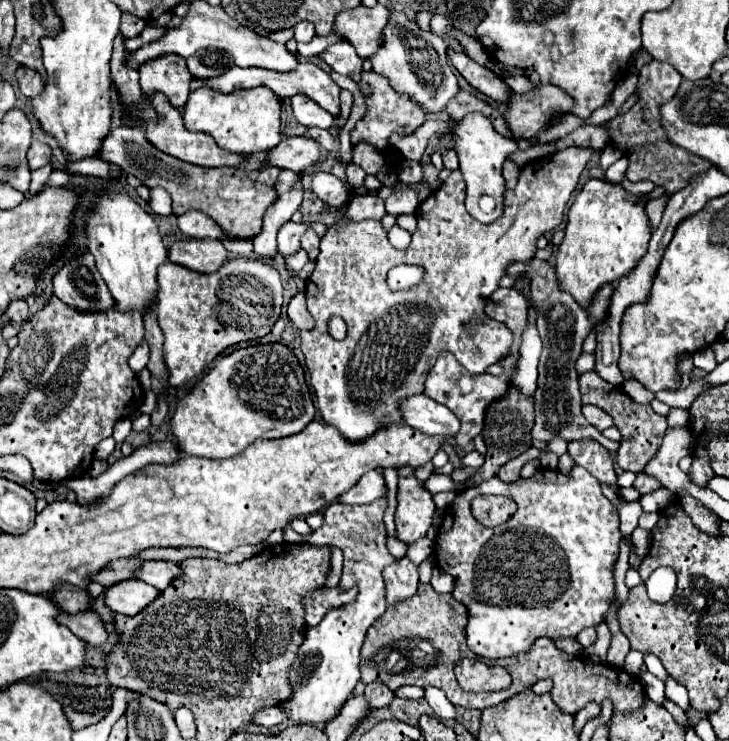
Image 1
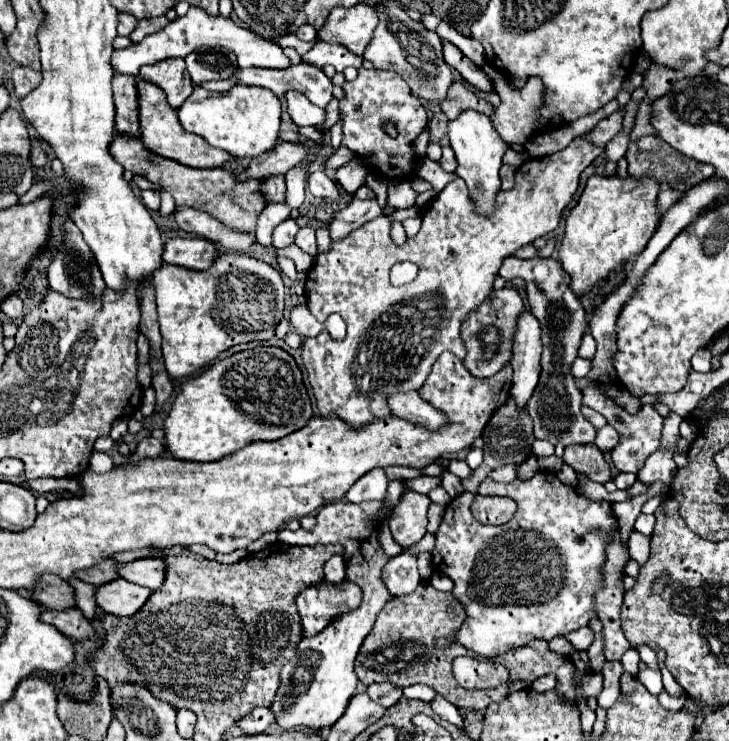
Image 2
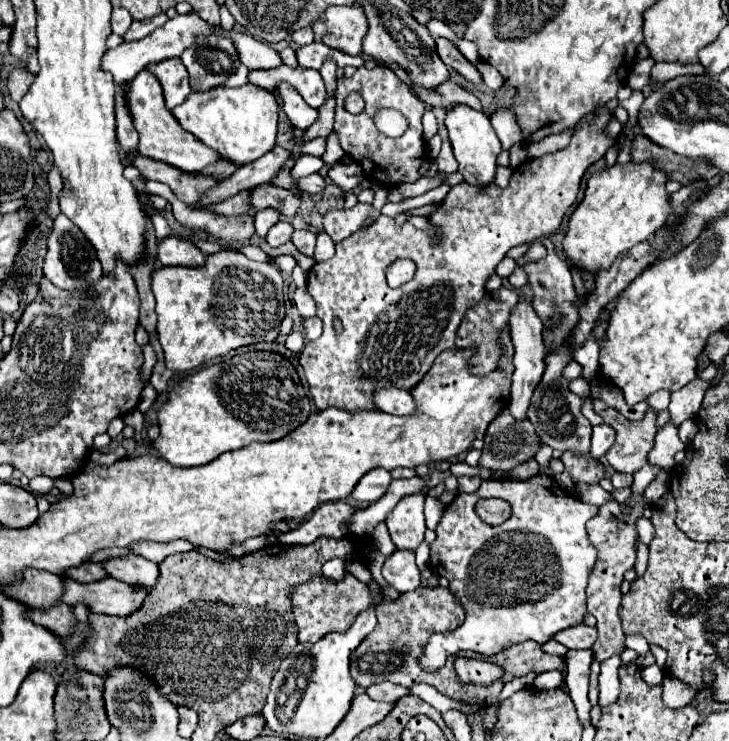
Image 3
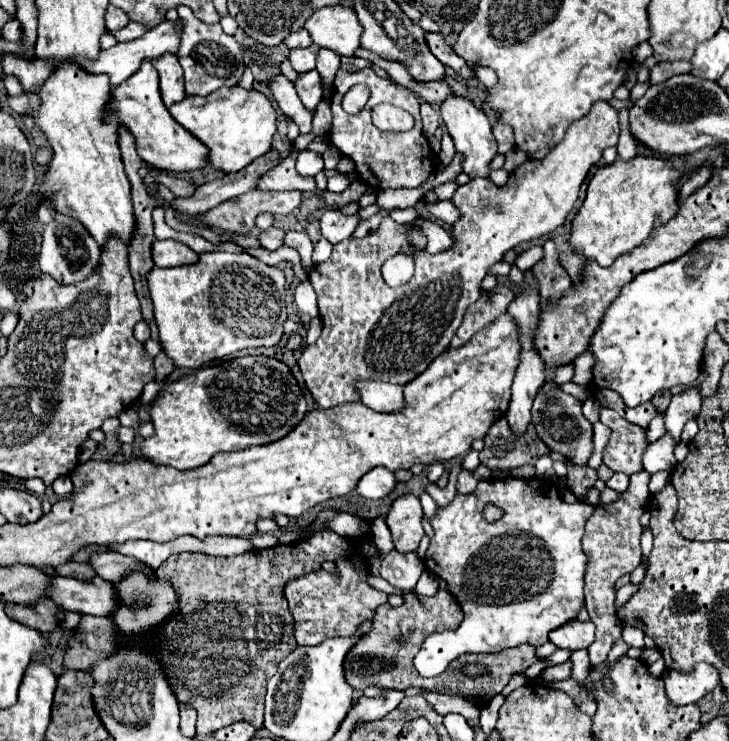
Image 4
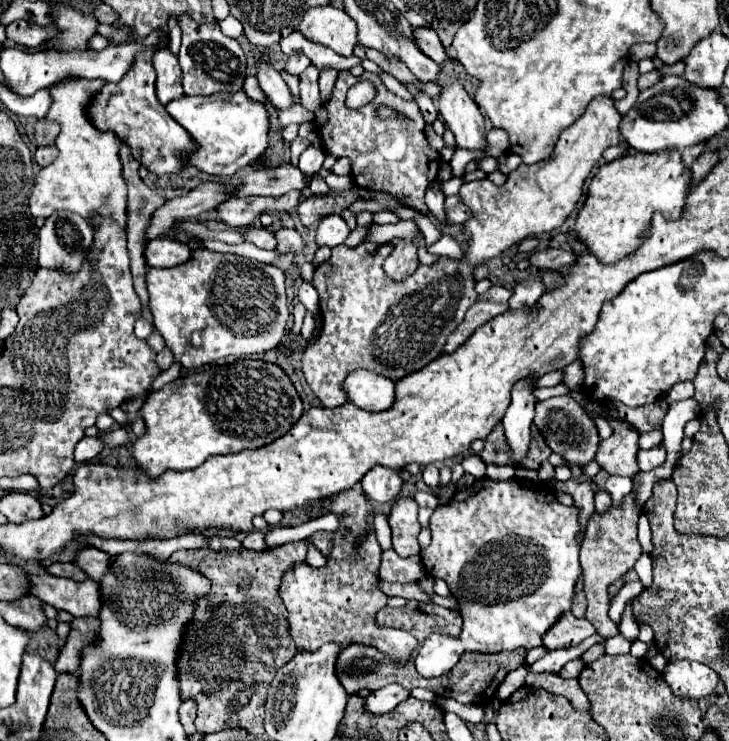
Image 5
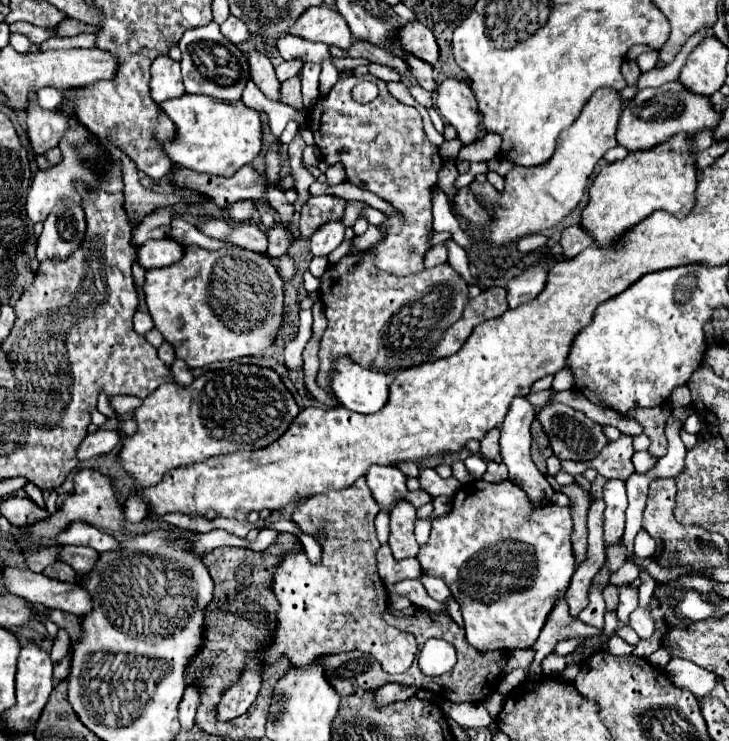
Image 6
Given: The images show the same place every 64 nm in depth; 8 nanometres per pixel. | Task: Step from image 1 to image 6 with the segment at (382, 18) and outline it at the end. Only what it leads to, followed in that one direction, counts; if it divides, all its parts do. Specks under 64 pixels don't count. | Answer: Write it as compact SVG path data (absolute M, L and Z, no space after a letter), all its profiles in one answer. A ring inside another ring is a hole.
M330 6L308 8L304 16L300 16L300 20L296 20L286 32L310 42L322 42L326 46L350 48L352 44L352 32L348 32L348 24L344 24L344 18Z

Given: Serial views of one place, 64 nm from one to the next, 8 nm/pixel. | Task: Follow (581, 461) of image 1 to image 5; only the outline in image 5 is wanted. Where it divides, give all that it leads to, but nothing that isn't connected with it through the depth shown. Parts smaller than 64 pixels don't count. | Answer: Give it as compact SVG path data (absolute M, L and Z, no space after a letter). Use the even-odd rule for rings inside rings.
M568 480L568 482L552 482L554 490L560 490L560 492L566 492L574 498L574 506L578 508L578 520L580 520L580 534L578 534L578 544L582 544L584 540L584 532L586 532L586 524L588 524L588 518L592 516L594 512L594 492L592 492L592 482L590 480Z

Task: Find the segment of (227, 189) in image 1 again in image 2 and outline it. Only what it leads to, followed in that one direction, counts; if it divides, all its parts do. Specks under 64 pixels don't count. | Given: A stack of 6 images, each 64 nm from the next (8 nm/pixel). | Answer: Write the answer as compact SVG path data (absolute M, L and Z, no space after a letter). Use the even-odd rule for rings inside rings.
M114 136L114 142L110 144L110 152L126 170L136 172L138 176L148 178L150 182L162 184L172 198L176 200L176 206L190 206L196 210L204 210L212 214L214 218L222 220L222 224L236 228L236 230L254 230L256 218L260 210L266 206L264 198L260 196L260 180L246 180L244 184L236 184L236 174L224 170L224 168L212 168L212 170L196 170L182 164L176 164L174 160L148 154L148 150L138 140L124 140L122 136Z

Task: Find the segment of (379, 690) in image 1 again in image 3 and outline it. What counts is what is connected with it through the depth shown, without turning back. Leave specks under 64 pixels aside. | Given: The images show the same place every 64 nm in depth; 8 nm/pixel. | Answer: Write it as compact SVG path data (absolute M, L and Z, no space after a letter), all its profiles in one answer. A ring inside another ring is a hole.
M386 681L379 684L373 684L366 690L366 694L376 701L396 702L396 700L400 700L403 696L408 696L410 690Z

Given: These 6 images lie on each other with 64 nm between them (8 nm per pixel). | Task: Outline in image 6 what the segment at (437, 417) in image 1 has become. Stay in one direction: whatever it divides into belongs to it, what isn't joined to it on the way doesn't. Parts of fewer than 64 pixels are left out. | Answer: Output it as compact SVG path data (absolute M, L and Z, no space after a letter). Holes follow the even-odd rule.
M342 356L332 360L330 392L336 400L354 412L378 412L388 400L388 376L358 366L352 358Z

